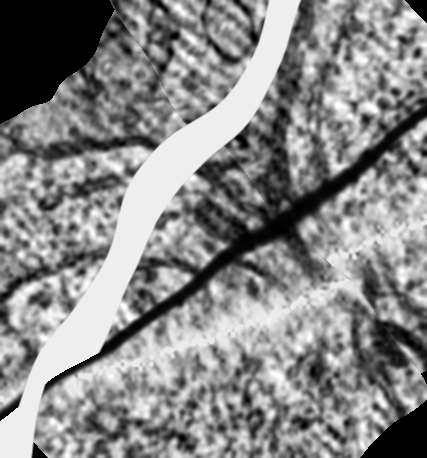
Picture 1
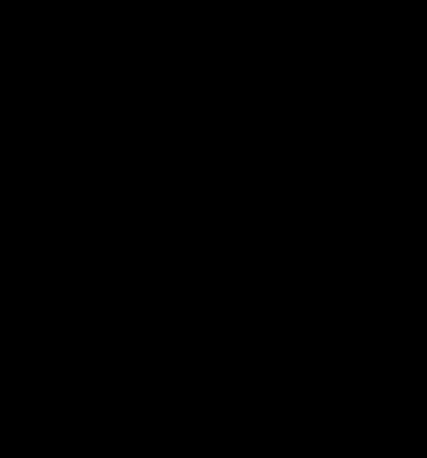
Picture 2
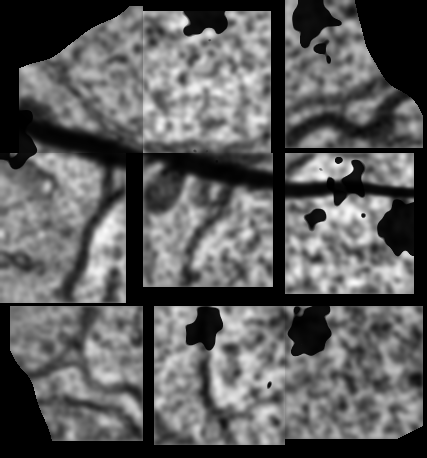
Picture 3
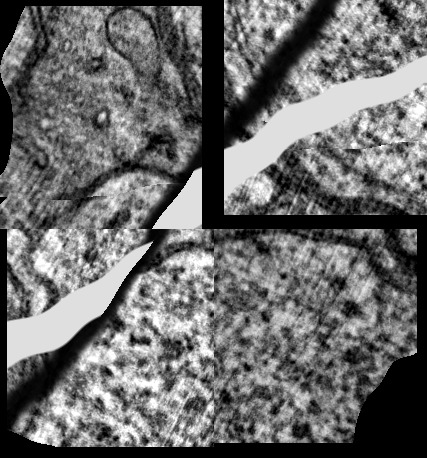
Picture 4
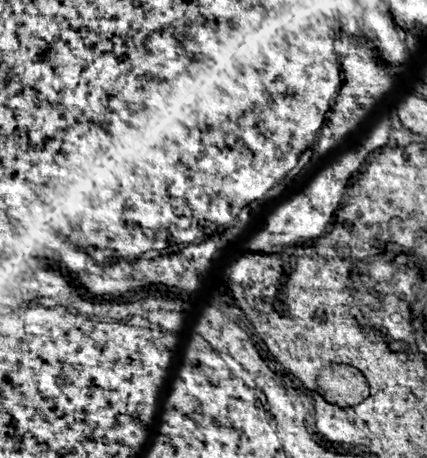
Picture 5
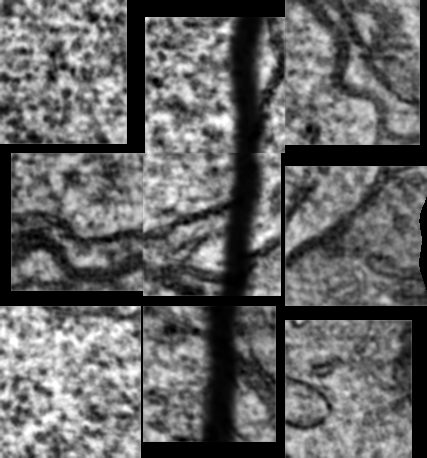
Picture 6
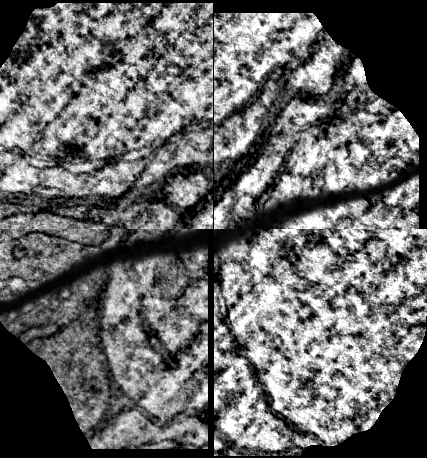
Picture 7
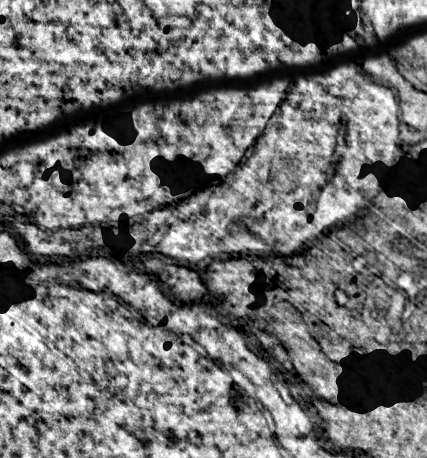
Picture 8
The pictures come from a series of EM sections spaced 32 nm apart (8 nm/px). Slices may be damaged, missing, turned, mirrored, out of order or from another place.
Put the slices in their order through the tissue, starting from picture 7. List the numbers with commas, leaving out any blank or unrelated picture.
7, 8, 6, 4, 3, 1, 5

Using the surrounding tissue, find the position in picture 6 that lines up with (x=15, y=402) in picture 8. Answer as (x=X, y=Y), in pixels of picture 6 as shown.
(x=32, y=421)

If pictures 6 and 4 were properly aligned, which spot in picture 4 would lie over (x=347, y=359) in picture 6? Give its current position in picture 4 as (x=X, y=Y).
(x=79, y=69)

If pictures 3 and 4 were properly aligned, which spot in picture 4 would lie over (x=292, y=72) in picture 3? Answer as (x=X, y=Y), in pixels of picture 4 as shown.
(x=410, y=158)

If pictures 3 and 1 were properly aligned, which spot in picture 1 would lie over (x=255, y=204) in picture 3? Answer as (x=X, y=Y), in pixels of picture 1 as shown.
(x=212, y=288)

